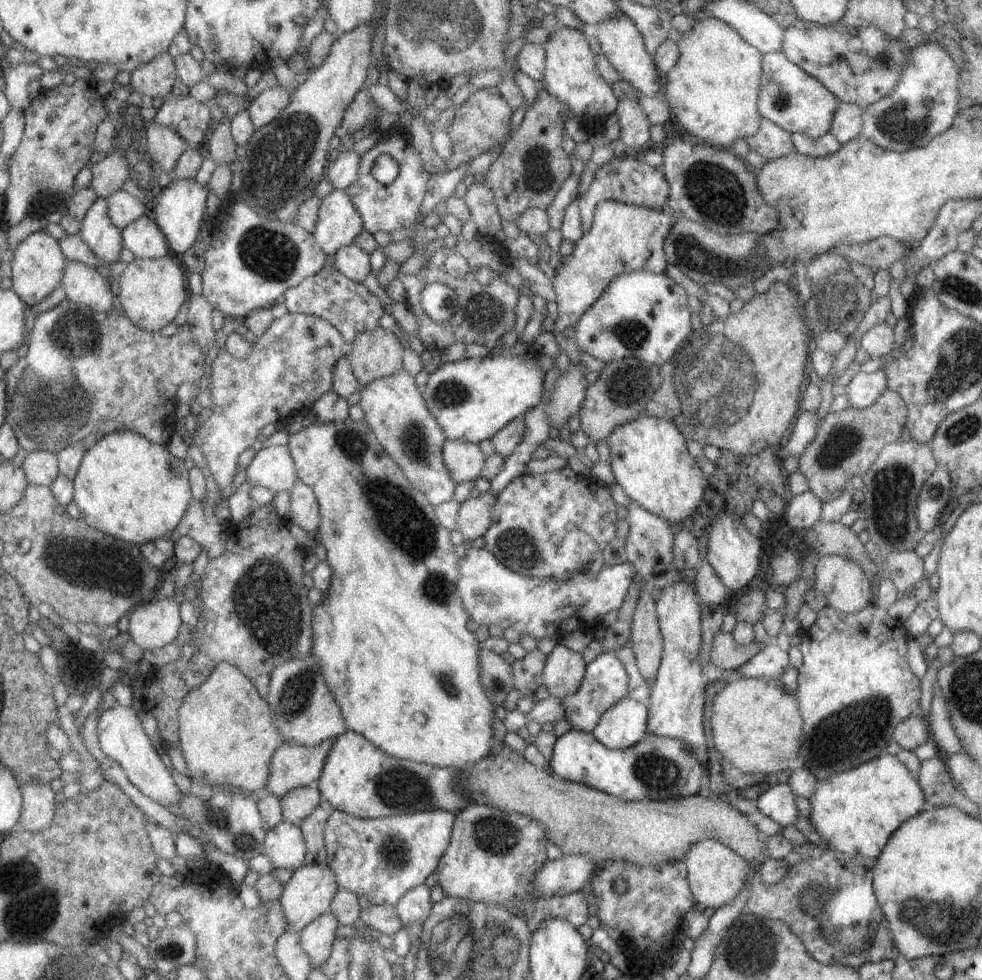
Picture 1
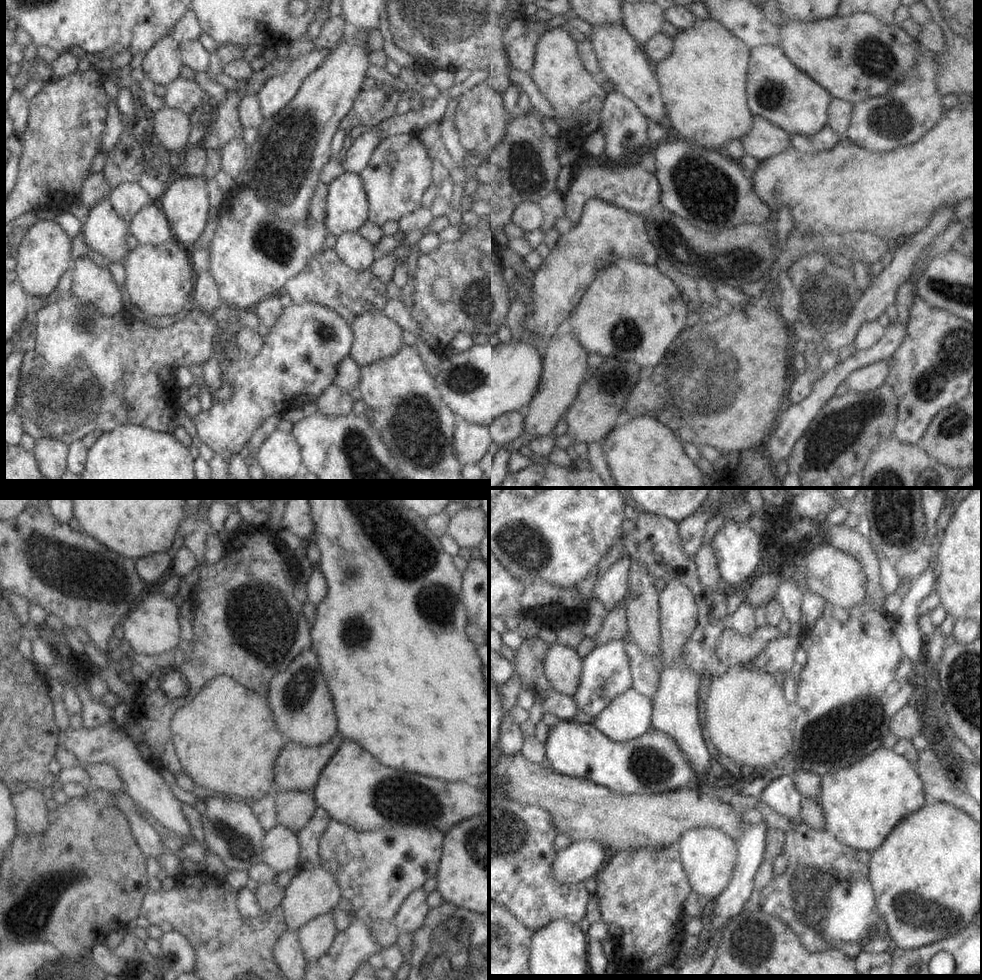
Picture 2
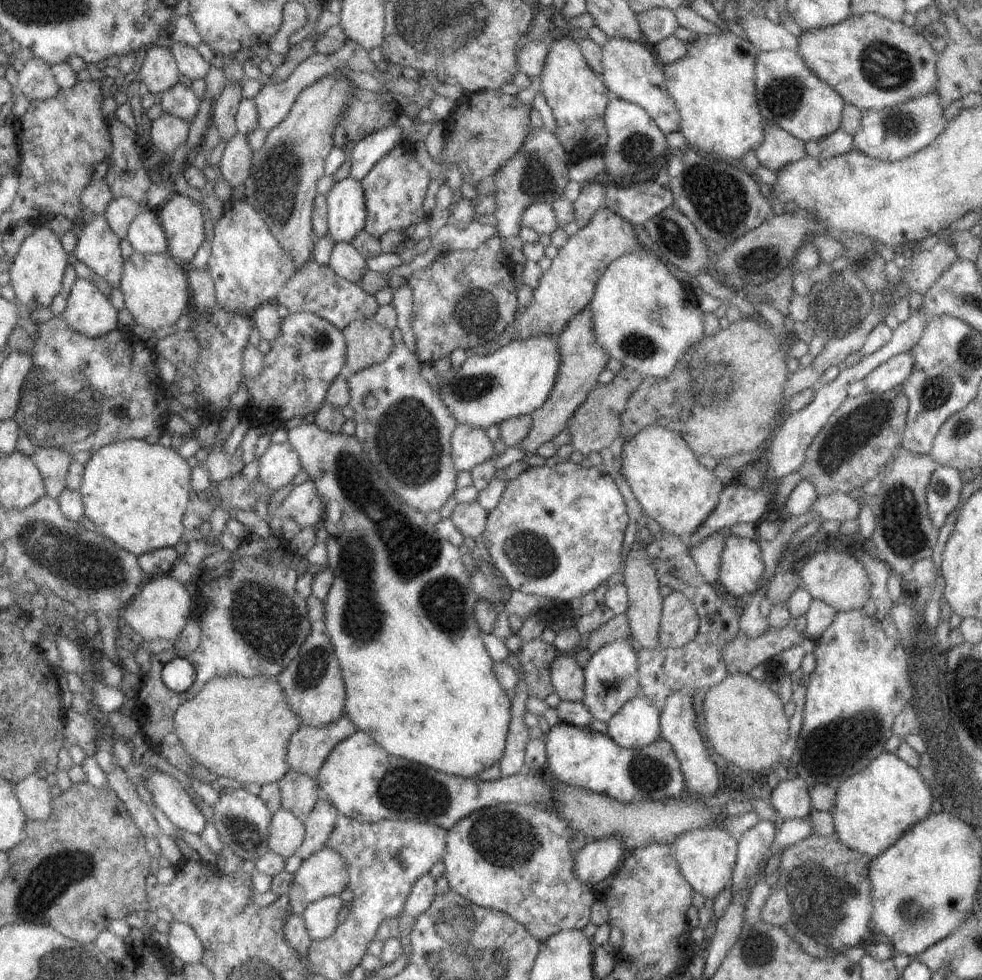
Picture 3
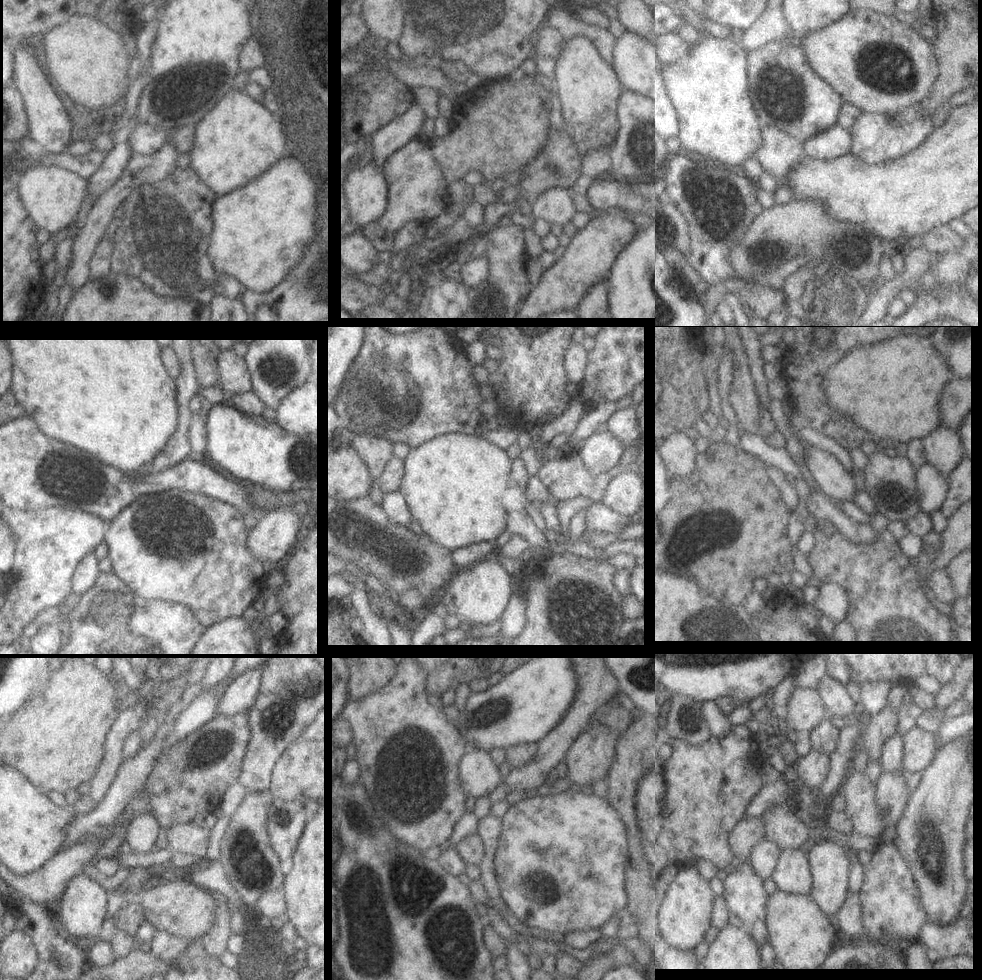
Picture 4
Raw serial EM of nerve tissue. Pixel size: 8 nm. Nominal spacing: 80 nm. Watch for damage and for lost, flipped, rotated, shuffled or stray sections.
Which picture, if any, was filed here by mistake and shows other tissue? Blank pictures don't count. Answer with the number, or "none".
none

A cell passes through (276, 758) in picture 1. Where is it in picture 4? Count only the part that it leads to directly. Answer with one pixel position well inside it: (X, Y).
(959, 396)

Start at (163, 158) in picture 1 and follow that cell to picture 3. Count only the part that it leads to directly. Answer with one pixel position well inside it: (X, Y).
(170, 132)

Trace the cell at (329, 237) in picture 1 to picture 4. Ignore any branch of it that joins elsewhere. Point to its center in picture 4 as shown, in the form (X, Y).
(365, 190)

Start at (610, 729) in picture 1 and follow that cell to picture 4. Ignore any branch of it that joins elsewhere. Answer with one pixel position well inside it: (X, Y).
(303, 411)

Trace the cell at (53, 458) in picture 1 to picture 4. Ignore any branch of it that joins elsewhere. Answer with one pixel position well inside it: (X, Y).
(377, 452)

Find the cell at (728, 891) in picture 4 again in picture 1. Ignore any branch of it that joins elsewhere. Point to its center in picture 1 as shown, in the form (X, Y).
(104, 236)

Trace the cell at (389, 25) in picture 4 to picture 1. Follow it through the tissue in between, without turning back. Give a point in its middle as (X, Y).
(349, 1)

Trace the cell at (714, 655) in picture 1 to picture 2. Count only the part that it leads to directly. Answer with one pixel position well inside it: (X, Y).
(732, 648)

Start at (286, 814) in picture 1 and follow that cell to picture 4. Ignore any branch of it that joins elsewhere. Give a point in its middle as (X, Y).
(942, 449)

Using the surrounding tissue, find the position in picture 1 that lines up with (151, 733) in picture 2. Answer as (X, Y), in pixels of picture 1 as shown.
(156, 724)

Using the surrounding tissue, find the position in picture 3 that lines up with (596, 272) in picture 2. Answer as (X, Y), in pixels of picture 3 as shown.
(606, 277)

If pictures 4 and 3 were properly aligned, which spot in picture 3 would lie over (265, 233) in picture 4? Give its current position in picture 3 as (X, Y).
(917, 893)

